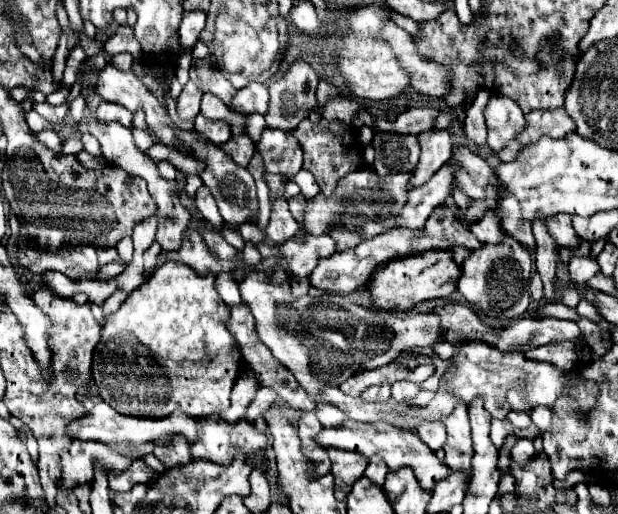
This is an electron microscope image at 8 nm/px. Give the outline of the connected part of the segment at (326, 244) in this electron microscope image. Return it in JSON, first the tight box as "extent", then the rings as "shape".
{"extent":[258,233,337,277],"shape":[[[297,233],[297,237],[301,237],[303,241],[295,241],[289,239],[279,247],[270,247],[267,244],[258,245],[258,249],[263,258],[282,257],[289,263],[289,269],[293,273],[293,277],[309,277],[311,269],[315,269],[317,261],[321,257],[331,257],[333,253],[337,253],[333,239],[329,235],[321,235],[321,237],[313,237],[307,233]]]}

